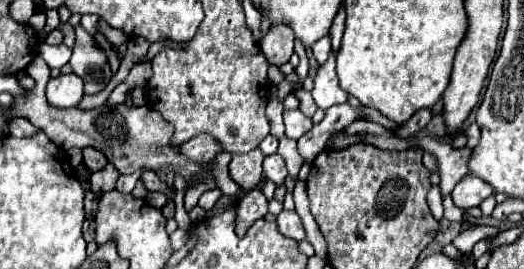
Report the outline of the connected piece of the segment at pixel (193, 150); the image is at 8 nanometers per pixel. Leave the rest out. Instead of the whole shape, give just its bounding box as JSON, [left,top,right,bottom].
[180,134,222,162]

